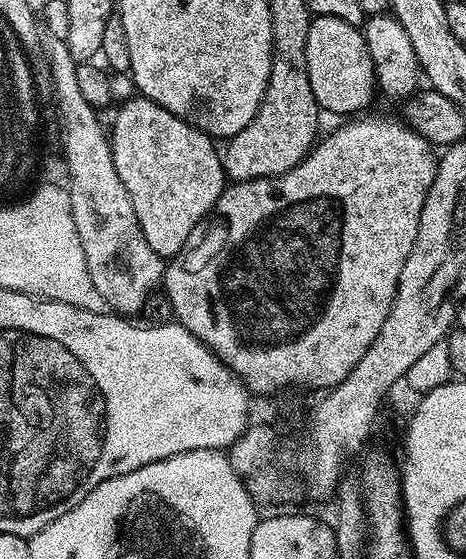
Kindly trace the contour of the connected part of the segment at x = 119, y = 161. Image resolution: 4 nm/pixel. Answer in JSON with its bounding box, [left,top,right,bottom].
[108,94,228,258]

